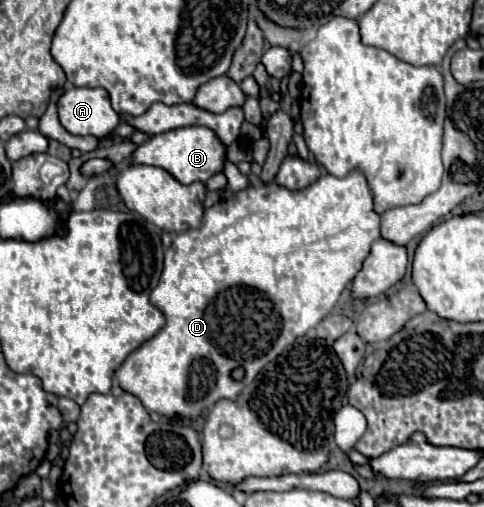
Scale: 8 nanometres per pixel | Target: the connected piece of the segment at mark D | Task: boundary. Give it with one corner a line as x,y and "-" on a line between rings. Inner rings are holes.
353,169
345,177
333,177
329,173
321,175
307,189
299,189
299,191
289,191
277,183
269,183
269,185
257,183
257,185
249,185
247,189
237,191
233,195
227,195
225,199
217,201
211,209
205,211
201,227
173,235
173,243
165,251
165,263
163,263
163,273
161,273
159,285
151,293
151,303
155,307
159,307
165,315
165,327
159,329
147,343
141,343
123,361
123,365
117,369
115,377
119,379
121,387
127,393
133,393
141,399
141,403
147,407
147,411
157,411
167,417
187,415
187,417
197,419
201,409
211,407
219,399
235,401
239,391
245,385
249,385
269,361
273,361
287,345
291,345
297,337
303,337
309,329
313,329
323,317
327,317
333,311
341,291
361,271
361,265
363,265
365,257
369,255
371,243
375,239
379,239
379,235
381,235
381,215
375,211
373,193
369,189
369,183
365,181
365,175
359,169

